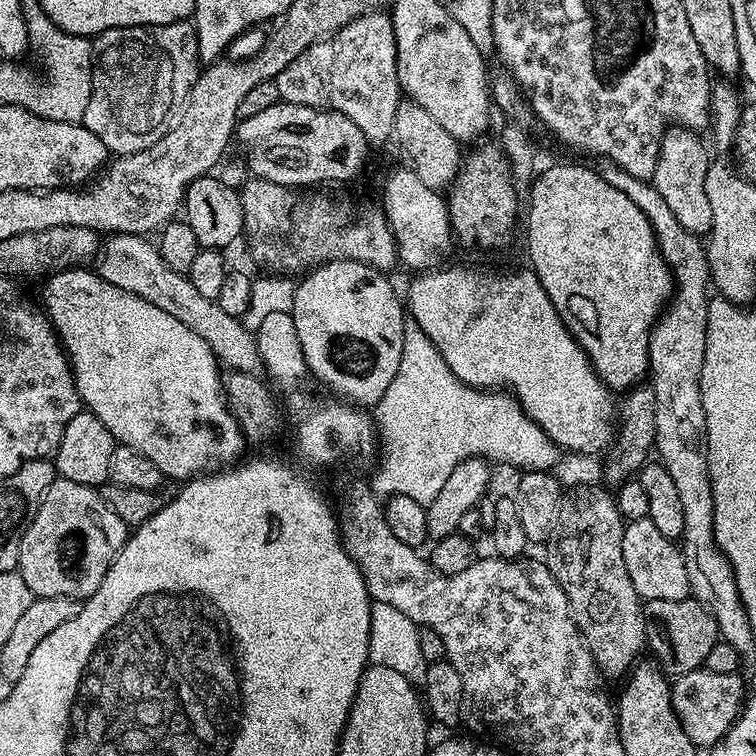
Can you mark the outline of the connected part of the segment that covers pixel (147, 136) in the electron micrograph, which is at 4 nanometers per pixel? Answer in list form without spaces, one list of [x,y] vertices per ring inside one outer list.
[[[188,20],[145,28],[115,28],[106,30],[92,40],[92,89],[90,102],[84,111],[83,125],[106,146],[109,153],[129,156],[138,150],[154,146],[176,123],[192,93],[192,83],[198,75],[196,63],[202,49],[196,37],[195,23]]]

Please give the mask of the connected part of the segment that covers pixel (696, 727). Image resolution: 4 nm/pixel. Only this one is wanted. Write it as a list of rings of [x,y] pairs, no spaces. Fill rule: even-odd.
[[[706,666],[695,668],[693,672],[687,672],[675,677],[671,681],[672,705],[676,711],[678,722],[695,744],[697,749],[707,750],[724,737],[736,723],[740,715],[741,707],[746,699],[746,687],[739,671],[730,674],[714,674]]]

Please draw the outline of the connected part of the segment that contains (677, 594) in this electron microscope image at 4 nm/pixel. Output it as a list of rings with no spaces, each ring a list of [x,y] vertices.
[[[645,518],[625,523],[622,534],[622,559],[626,562],[630,582],[634,582],[634,590],[638,590],[641,601],[689,599],[690,589],[684,553],[654,527],[654,522]]]

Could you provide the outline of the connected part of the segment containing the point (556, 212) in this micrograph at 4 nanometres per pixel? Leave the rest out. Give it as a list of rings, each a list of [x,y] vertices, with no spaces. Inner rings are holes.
[[[556,164],[553,168],[542,172],[533,179],[532,187],[526,196],[528,199],[528,256],[532,259],[530,267],[542,282],[550,302],[554,302],[554,310],[558,310],[562,322],[587,354],[588,361],[594,366],[600,380],[612,390],[637,387],[643,381],[640,379],[648,376],[648,335],[652,333],[653,323],[659,317],[662,306],[667,305],[674,291],[672,272],[668,269],[668,263],[660,256],[660,249],[656,247],[656,235],[652,233],[646,214],[642,214],[642,210],[638,210],[638,206],[634,206],[634,202],[630,202],[630,198],[626,198],[622,190],[610,186],[610,182],[606,182],[606,178],[601,176],[595,167],[587,168],[584,164]]]

